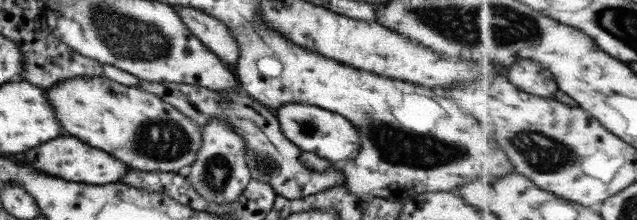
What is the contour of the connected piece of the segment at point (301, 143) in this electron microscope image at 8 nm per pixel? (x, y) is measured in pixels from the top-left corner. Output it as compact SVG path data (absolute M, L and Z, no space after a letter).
M289 103L272 110L281 133L300 151L315 153L330 162L347 159L359 149L359 134L340 114L325 112L314 105Z

